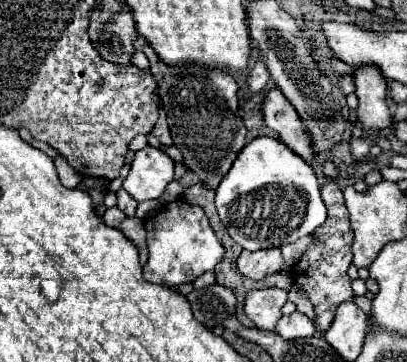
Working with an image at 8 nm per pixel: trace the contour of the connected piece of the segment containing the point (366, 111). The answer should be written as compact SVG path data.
M361 67L355 71L355 95L359 99L357 117L363 131L381 131L391 125L391 113L385 103L387 85L377 67Z

